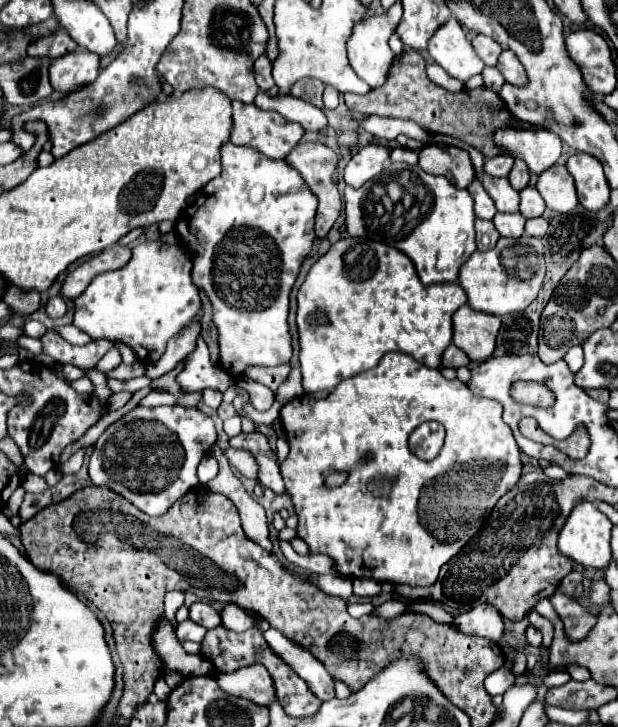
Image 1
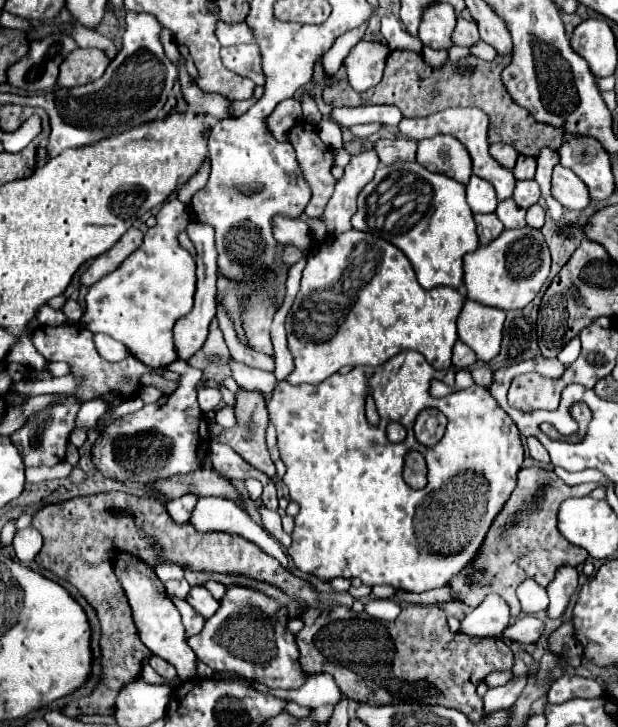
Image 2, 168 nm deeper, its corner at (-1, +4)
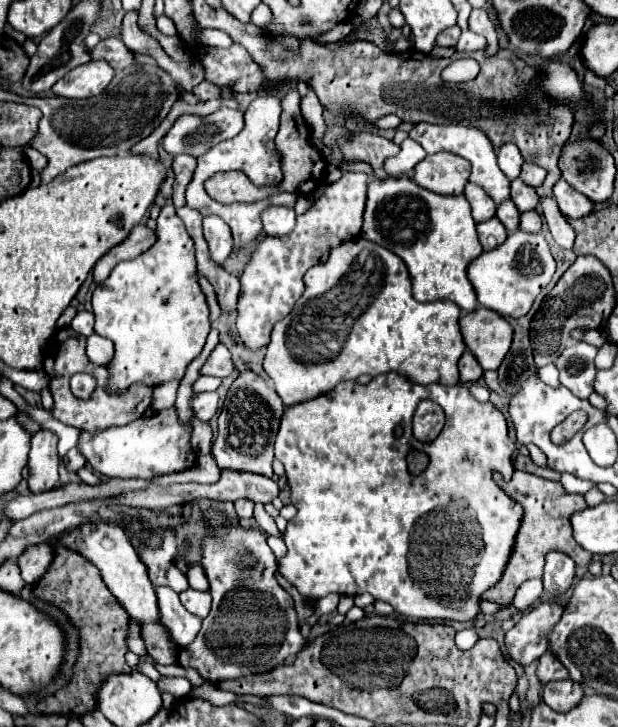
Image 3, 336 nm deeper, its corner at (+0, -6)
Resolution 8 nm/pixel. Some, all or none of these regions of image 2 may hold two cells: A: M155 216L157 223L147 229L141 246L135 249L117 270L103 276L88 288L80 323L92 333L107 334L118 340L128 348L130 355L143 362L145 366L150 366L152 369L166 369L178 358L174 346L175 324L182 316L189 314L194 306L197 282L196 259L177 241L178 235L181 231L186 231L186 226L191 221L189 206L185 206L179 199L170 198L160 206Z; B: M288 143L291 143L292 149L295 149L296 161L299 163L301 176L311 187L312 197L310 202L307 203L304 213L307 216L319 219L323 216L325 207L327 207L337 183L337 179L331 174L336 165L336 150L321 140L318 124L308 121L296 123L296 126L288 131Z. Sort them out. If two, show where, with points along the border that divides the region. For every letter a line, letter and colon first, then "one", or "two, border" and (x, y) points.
A: one
B: one

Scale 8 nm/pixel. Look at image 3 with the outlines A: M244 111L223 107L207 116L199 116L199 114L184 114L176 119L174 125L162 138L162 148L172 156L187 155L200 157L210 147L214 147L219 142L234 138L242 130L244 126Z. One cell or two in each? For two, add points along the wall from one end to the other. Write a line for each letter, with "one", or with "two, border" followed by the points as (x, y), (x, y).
A: one

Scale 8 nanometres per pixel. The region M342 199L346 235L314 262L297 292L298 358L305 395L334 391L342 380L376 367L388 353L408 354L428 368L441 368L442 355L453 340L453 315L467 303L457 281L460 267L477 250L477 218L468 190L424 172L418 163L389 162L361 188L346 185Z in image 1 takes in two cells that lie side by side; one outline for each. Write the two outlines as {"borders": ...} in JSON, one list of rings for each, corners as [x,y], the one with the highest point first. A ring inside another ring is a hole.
{"borders":[[[[389,162],[380,174],[365,182],[361,188],[345,187],[343,209],[346,214],[346,234],[351,237],[369,238],[391,248],[397,248],[410,258],[416,268],[420,282],[425,286],[458,281],[462,264],[477,250],[474,201],[466,189],[451,184],[447,178],[424,172],[416,165],[404,162]]],[[[347,234],[314,262],[301,285],[297,292],[296,324],[301,386],[305,395],[334,391],[342,380],[376,367],[388,353],[408,354],[428,368],[441,368],[442,355],[453,340],[453,315],[467,303],[460,283],[425,286],[403,252],[376,240]]]]}

